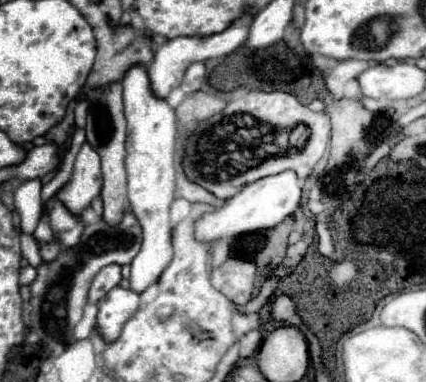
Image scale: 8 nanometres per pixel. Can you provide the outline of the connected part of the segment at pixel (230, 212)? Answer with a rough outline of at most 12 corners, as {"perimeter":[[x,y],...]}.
{"perimeter":[[294,170],[246,184],[196,222],[214,242],[274,228],[300,206]]}

